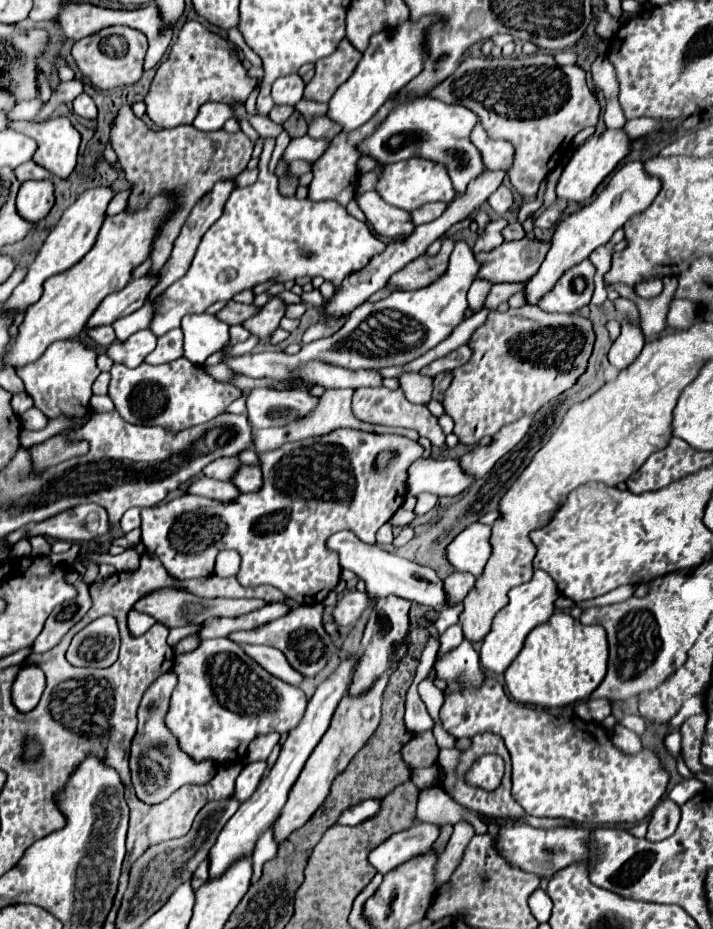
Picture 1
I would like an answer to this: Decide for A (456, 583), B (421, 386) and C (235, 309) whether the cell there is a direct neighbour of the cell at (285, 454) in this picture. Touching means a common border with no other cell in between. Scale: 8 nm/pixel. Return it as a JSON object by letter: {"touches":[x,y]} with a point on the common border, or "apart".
{"A":"apart","B":"apart","C":"apart"}

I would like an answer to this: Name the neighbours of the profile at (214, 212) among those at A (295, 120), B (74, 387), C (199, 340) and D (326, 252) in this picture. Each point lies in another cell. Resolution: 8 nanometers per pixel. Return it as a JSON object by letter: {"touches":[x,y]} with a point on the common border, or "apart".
{"A":"apart","B":"apart","C":"apart","D":{"touches":[197,246]}}

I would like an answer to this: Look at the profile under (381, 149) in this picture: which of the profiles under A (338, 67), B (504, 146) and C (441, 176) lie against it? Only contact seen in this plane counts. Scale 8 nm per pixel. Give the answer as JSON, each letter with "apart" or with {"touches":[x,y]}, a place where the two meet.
{"A":"apart","B":{"touches":[475,145]},"C":{"touches":[431,161]}}

